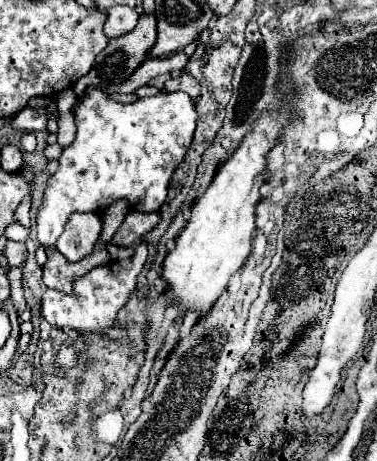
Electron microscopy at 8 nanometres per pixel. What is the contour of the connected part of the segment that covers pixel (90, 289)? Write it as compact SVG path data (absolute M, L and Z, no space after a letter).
M141 241L135 245L135 255L125 261L111 261L109 265L91 269L85 277L75 279L73 293L65 295L55 289L47 289L41 299L41 315L43 319L59 329L75 329L79 333L97 333L105 335L107 327L113 327L117 321L117 313L129 301L129 295L137 287L137 275L143 271L147 261L147 243Z

